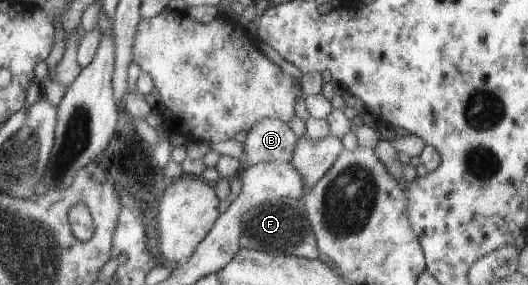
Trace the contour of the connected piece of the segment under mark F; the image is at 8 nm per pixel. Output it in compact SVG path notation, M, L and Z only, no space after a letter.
M282 198L265 201L244 212L241 217L241 248L270 253L273 256L302 256L316 259L319 249L303 199Z

